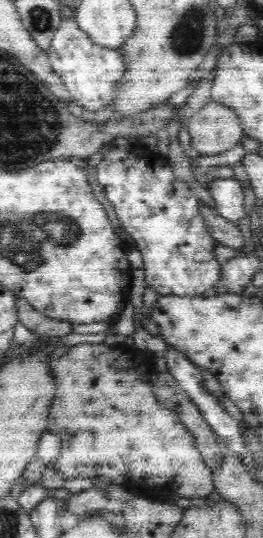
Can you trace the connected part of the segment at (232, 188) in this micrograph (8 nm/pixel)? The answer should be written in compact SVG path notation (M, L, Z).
M235 177L216 178L208 187L213 198L211 205L219 216L236 224L241 218L245 218L244 189L239 180Z

